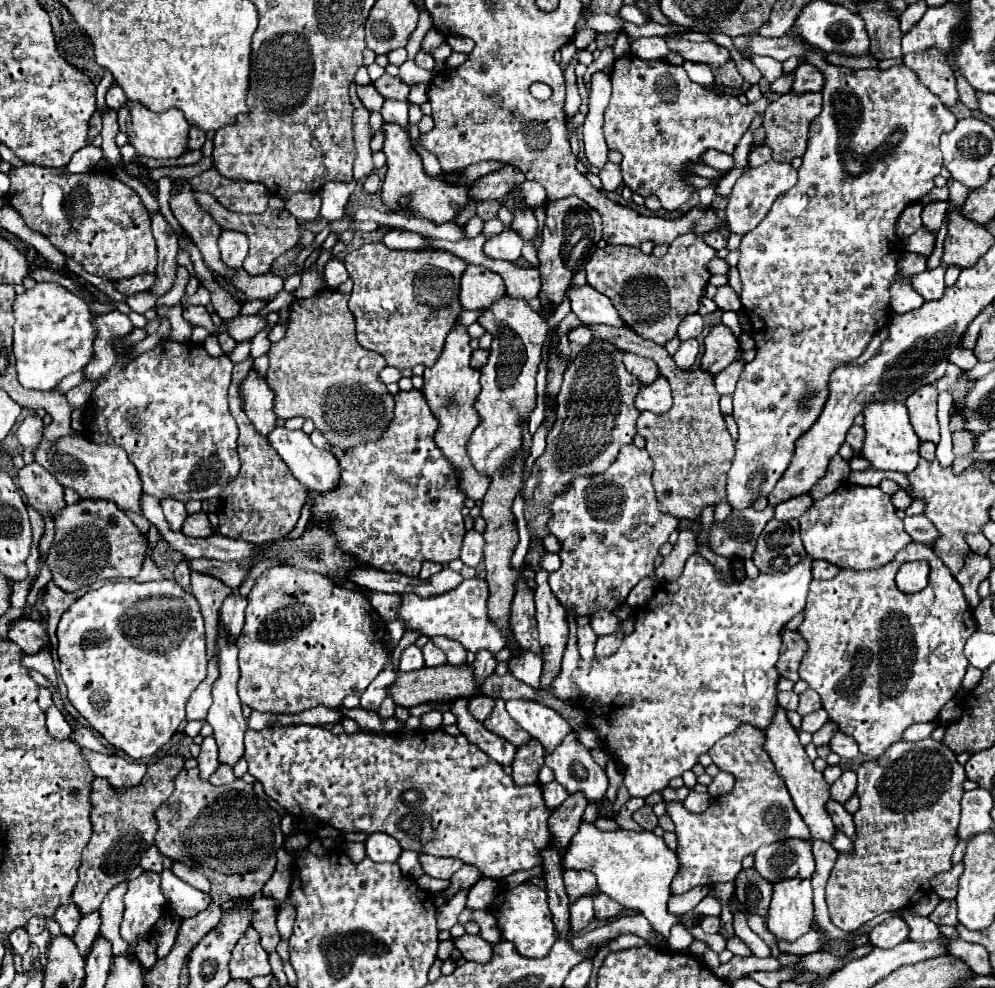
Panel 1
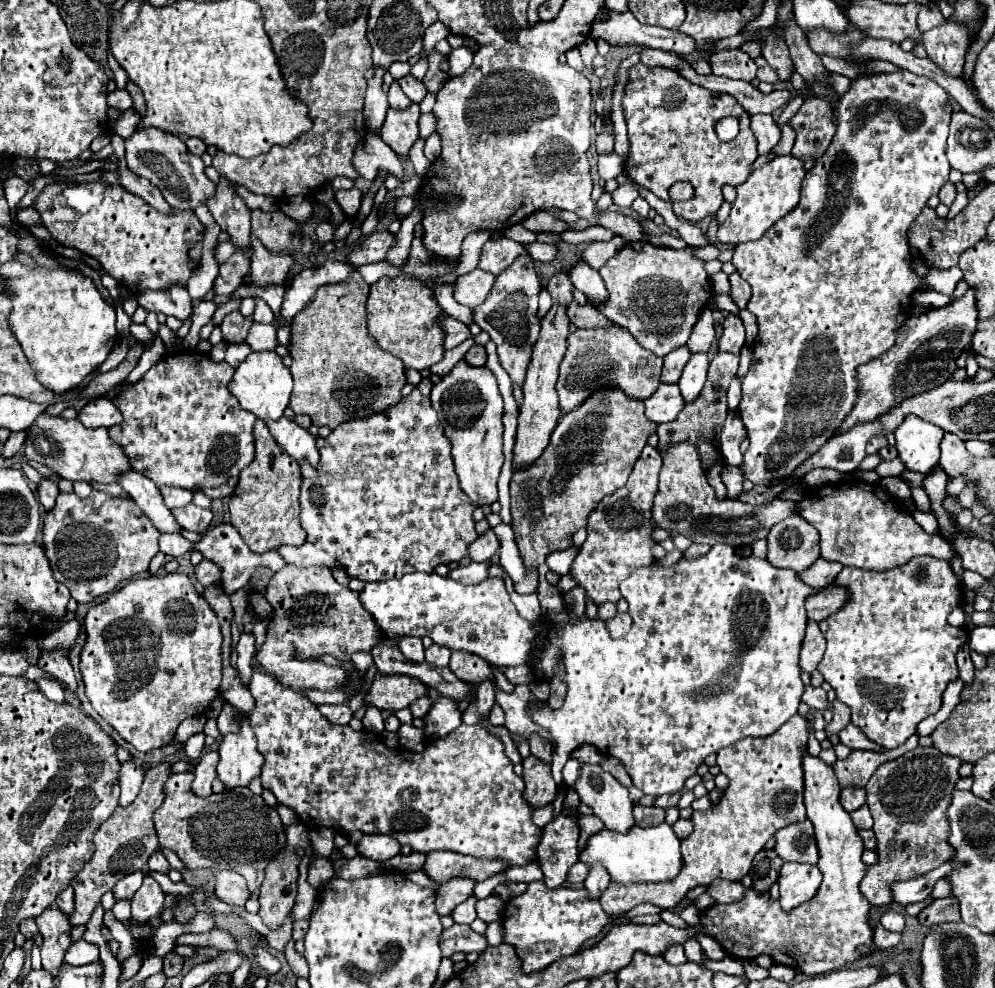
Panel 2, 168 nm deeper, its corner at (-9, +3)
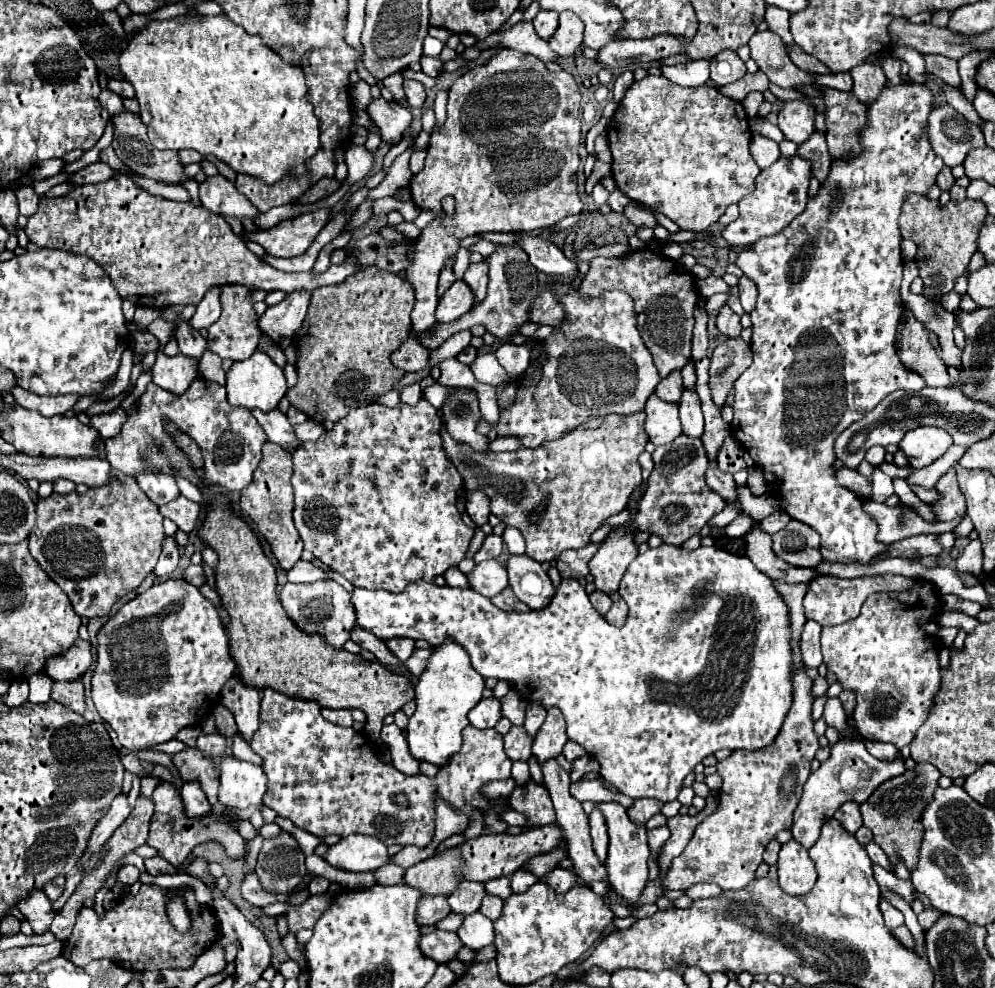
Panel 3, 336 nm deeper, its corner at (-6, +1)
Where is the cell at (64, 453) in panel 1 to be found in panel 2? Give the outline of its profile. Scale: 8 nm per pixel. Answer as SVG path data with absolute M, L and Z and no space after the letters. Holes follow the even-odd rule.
M38 416L28 428L26 458L36 460L66 480L86 480L98 484L114 484L124 472L130 472L130 458L108 438L106 428L86 428L80 420L64 420L60 416Z

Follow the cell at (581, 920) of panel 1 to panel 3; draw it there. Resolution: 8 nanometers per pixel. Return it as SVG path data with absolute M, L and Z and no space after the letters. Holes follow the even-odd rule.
M595 806L593 812L589 814L589 828L591 828L591 838L593 838L595 854L601 858L601 862L605 862L605 858L607 858L607 844L609 844L609 836L607 836L605 816L603 816L603 812L601 812L597 806Z

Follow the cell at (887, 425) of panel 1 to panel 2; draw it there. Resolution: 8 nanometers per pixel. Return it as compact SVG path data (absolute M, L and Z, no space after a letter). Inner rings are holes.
M906 416L894 430L898 458L904 462L906 470L926 474L940 458L938 444L942 434L942 428L936 428L918 416Z

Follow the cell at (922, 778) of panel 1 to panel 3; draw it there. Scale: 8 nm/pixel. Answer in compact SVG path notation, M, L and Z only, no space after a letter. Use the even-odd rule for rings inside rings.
M917 764L915 770L907 770L903 776L897 776L889 782L883 782L881 788L877 788L871 798L861 804L863 814L863 826L867 826L873 832L873 840L889 854L889 860L895 862L897 858L903 858L903 862L913 868L917 862L917 846L921 842L921 810L929 804L929 798L933 798L933 790L937 788L941 772L935 766L929 764Z

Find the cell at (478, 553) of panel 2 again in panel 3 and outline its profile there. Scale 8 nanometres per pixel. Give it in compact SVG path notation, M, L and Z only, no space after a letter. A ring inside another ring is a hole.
M491 534L491 536L487 536L487 538L485 538L483 548L475 554L475 558L473 558L473 560L479 564L479 562L489 560L489 558L499 558L501 550L503 550L503 538L501 538L501 536Z

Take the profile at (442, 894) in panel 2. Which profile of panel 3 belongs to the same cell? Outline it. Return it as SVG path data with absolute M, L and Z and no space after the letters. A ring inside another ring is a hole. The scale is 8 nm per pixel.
M421 896L417 902L417 924L419 926L435 926L449 914L447 896Z

